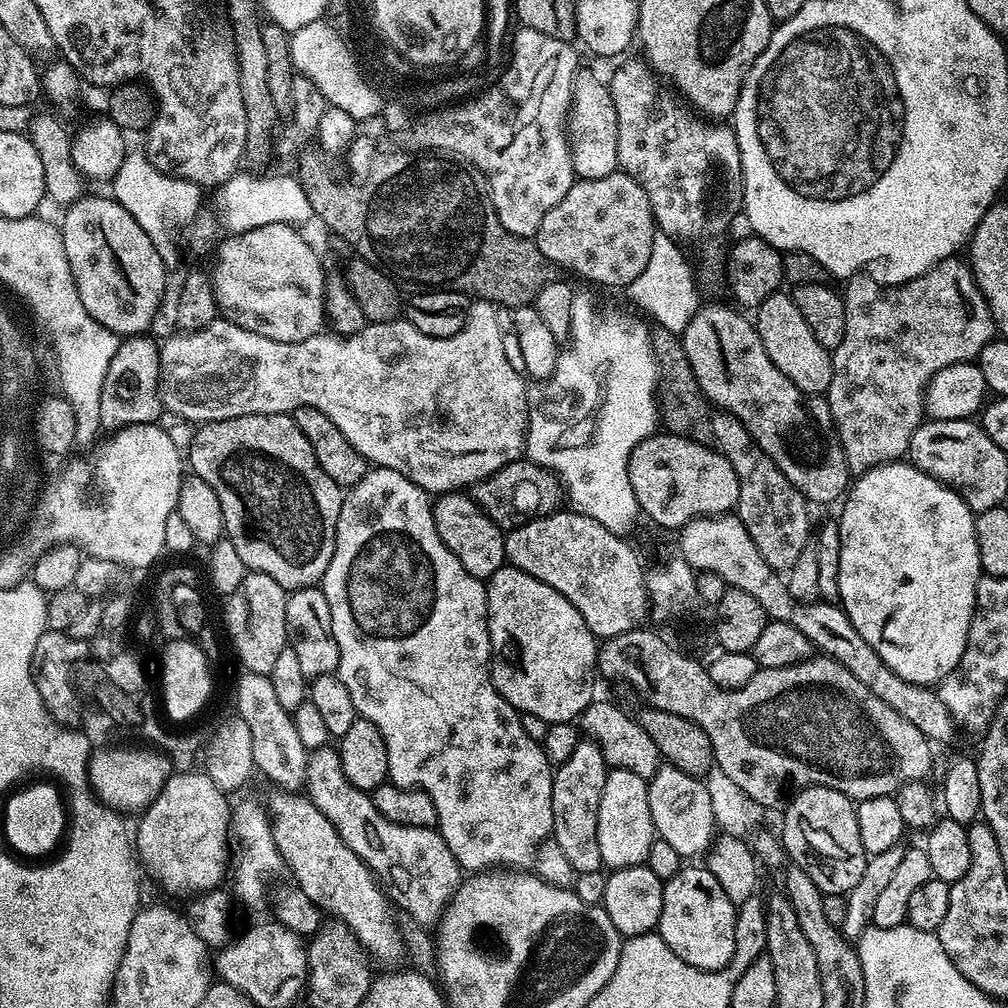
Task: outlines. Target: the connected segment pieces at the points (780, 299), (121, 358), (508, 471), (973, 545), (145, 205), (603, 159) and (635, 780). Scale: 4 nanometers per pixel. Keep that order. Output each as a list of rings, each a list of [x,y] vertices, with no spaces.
[[[787,291],[770,294],[766,302],[758,305],[754,310],[754,323],[762,346],[766,346],[766,354],[770,354],[770,362],[774,362],[798,390],[811,396],[827,393],[832,377],[832,352],[814,338],[806,318],[802,318],[802,310],[798,310]]]
[[[141,334],[121,339],[113,358],[110,360],[110,367],[106,370],[106,378],[102,382],[102,403],[101,429],[109,433],[119,432],[122,428],[129,428],[135,424],[151,424],[159,421],[162,413],[160,402],[160,355],[157,341],[151,340],[151,335]]]
[[[521,458],[512,464],[507,464],[493,476],[487,476],[485,480],[479,480],[477,484],[471,485],[470,495],[472,501],[501,530],[507,530],[557,511],[562,504],[562,485],[547,468],[533,464],[527,458]]]
[[[889,462],[879,464],[869,472],[859,473],[851,481],[850,487],[843,497],[842,505],[844,509],[838,515],[840,526],[840,537],[842,538],[842,554],[838,562],[838,590],[840,591],[839,603],[844,609],[844,613],[850,618],[854,630],[870,642],[870,646],[906,682],[915,684],[926,684],[929,686],[939,685],[940,681],[958,666],[962,658],[962,650],[966,650],[966,638],[970,630],[972,615],[976,609],[976,587],[982,575],[980,571],[980,559],[978,558],[978,542],[976,541],[976,518],[967,502],[963,500],[952,488],[936,480],[930,474],[918,470],[910,462]]]
[[[129,151],[122,166],[112,177],[110,187],[114,199],[131,214],[138,226],[142,226],[142,230],[146,230],[150,242],[154,242],[154,250],[158,250],[158,258],[162,258],[165,269],[172,270],[180,256],[179,250],[176,249],[176,236],[172,233],[172,212],[178,211],[179,208],[194,207],[198,186],[156,168],[143,151]]]
[[[577,75],[576,91],[572,96],[570,113],[570,139],[572,141],[572,165],[582,180],[606,178],[617,171],[618,158],[618,110],[614,110],[611,87],[596,76]]]
[[[611,769],[606,778],[606,786],[602,786],[602,802],[598,806],[598,850],[602,850],[603,867],[615,870],[644,864],[650,854],[650,846],[657,838],[654,818],[650,818],[648,781],[638,778],[638,774],[630,770]]]

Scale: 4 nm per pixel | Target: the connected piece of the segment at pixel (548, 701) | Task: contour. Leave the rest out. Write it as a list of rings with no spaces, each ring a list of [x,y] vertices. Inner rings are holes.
[[[505,566],[499,568],[493,576],[486,581],[488,590],[488,633],[492,658],[490,671],[492,685],[498,690],[510,706],[514,706],[521,714],[534,714],[542,718],[542,722],[575,721],[583,716],[584,711],[594,699],[592,687],[598,677],[596,653],[598,651],[598,638],[586,626],[586,618],[574,610],[574,606],[565,596],[558,594],[554,586],[544,580],[534,578],[522,570]]]

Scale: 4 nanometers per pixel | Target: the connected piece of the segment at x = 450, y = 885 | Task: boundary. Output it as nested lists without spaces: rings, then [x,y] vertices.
[[[332,746],[309,755],[306,795],[322,814],[326,814],[342,842],[346,842],[346,846],[350,846],[350,850],[354,850],[354,854],[358,854],[358,858],[362,858],[362,862],[366,862],[385,885],[396,887],[400,904],[412,915],[413,922],[421,924],[419,927],[424,930],[435,929],[462,883],[461,866],[439,831],[436,828],[398,826],[382,818],[371,795],[355,788],[350,778],[346,778],[339,751]]]

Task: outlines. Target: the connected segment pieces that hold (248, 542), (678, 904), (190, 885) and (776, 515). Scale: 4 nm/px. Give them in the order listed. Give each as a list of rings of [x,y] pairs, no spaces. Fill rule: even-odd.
[[[283,412],[278,414],[246,414],[238,418],[210,420],[201,423],[197,428],[200,429],[193,434],[192,445],[186,448],[186,460],[190,465],[191,475],[202,478],[202,482],[210,482],[210,486],[214,486],[214,490],[218,494],[218,502],[222,502],[226,539],[234,542],[234,550],[238,550],[238,558],[242,558],[245,569],[261,572],[274,578],[274,582],[278,582],[286,590],[319,585],[326,574],[326,566],[330,566],[330,558],[334,554],[338,514],[342,510],[344,492],[334,482],[334,478],[330,478],[330,474],[326,474],[326,470],[322,470],[322,466],[318,466],[318,458],[314,458],[314,449],[311,448],[310,442],[306,442],[306,434],[302,434],[302,430],[298,430],[295,415]]]
[[[707,866],[700,868],[681,867],[674,878],[664,881],[662,914],[658,925],[658,935],[690,966],[707,972],[726,968],[736,949],[737,905],[726,898],[718,878],[710,874]]]
[[[177,771],[152,805],[143,809],[140,825],[134,828],[134,848],[170,891],[199,894],[215,889],[223,876],[225,879],[230,868],[232,827],[228,800],[206,771]]]
[[[717,411],[713,415],[712,425],[715,447],[730,462],[730,466],[734,466],[734,474],[738,474],[735,515],[739,516],[742,526],[746,526],[754,546],[758,548],[758,554],[762,554],[762,558],[776,572],[787,573],[794,562],[798,562],[798,554],[805,552],[810,544],[813,528],[812,516],[808,513],[809,501],[794,487],[790,478],[778,470],[770,454],[766,454],[766,450],[754,442],[750,430],[746,430],[738,418],[734,418],[731,413]]]

